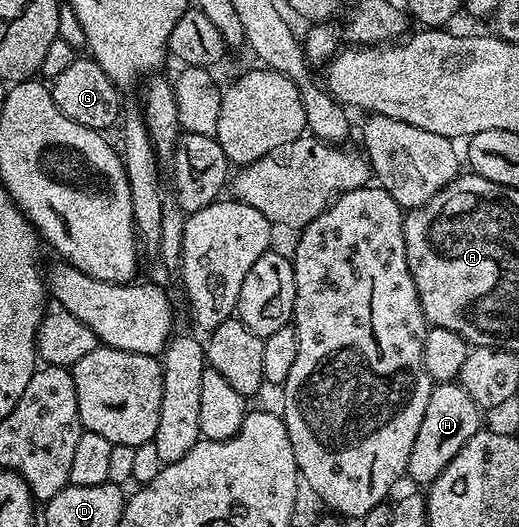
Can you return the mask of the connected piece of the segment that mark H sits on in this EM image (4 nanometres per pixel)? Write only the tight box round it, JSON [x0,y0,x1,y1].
[406,383,480,487]

